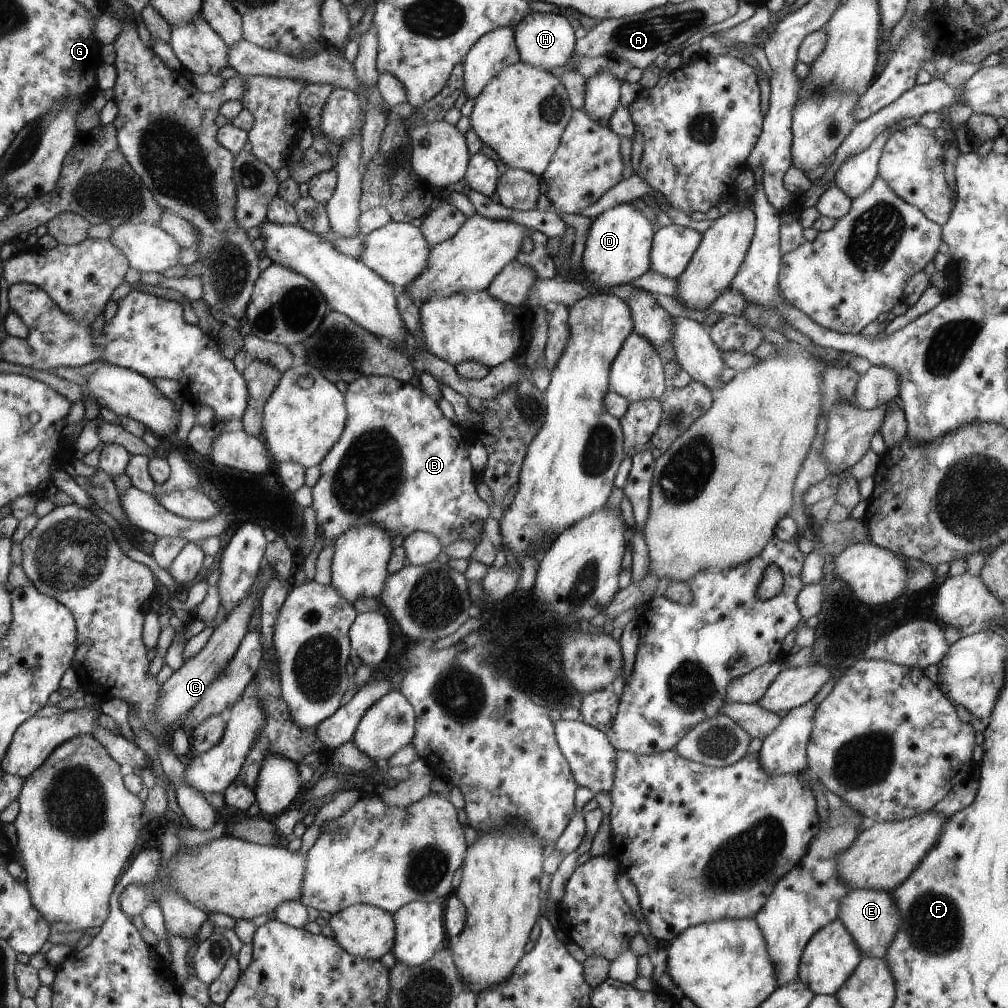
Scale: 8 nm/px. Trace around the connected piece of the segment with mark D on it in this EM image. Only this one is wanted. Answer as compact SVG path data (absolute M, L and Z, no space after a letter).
M622 203L606 210L594 218L589 226L581 268L589 283L602 288L629 284L642 277L651 266L651 248L654 242L654 228L642 212L631 203Z

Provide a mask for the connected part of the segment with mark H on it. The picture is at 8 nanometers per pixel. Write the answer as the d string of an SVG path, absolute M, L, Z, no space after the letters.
M530 12L514 27L515 41L519 47L522 61L542 69L552 69L564 66L574 52L574 28L562 14Z

